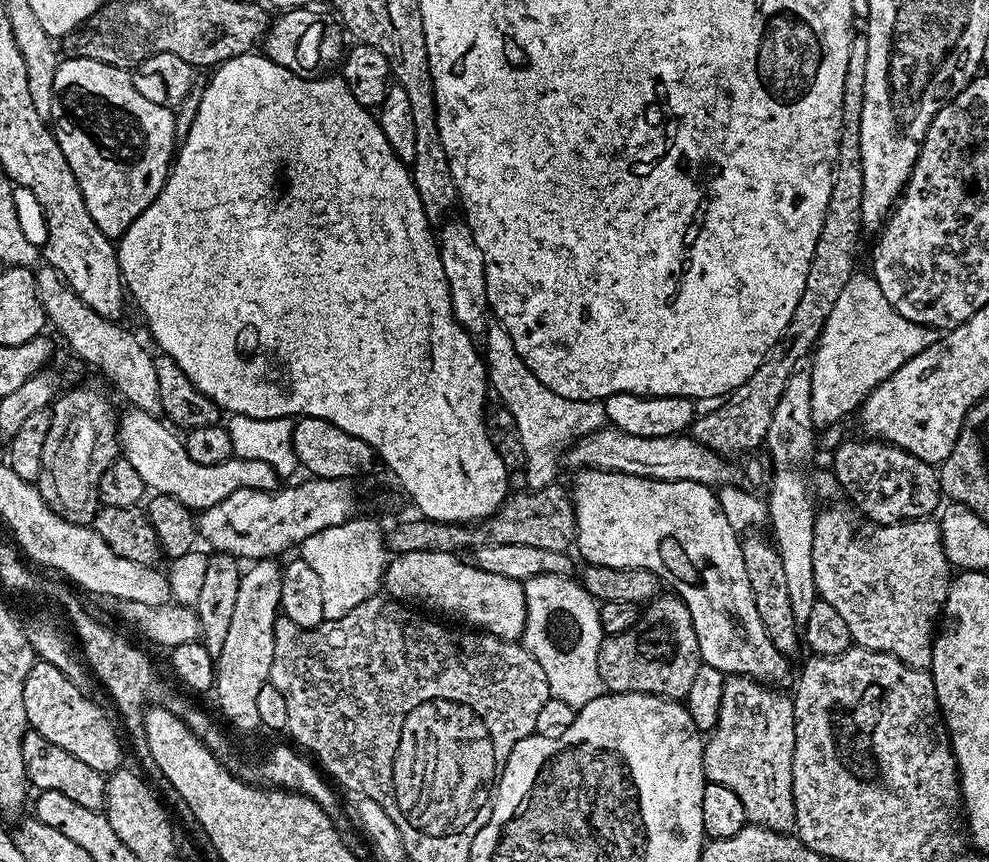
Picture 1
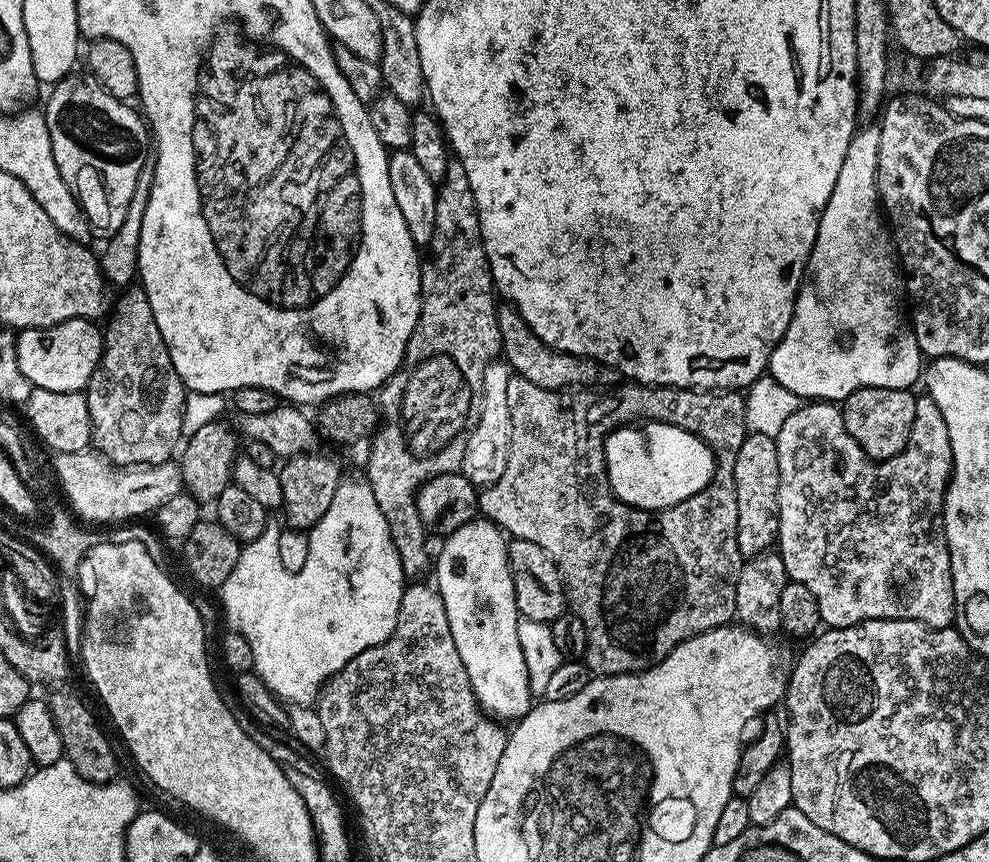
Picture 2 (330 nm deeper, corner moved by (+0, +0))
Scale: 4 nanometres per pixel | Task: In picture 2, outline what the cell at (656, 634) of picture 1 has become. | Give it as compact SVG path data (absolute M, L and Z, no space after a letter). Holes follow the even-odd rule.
M511 375L507 382L506 400L510 413L510 448L506 458L506 470L498 482L483 489L478 496L478 512L485 520L497 524L509 537L534 542L546 550L546 554L556 563L566 589L566 600L571 611L582 618L582 626L586 626L586 642L588 648L584 652L583 662L588 671L596 676L621 676L627 672L644 672L653 668L674 646L686 642L703 632L722 628L733 623L736 614L736 587L740 567L745 562L738 550L738 494L734 478L734 462L738 458L738 450L742 450L742 442L750 429L746 422L745 397L736 390L701 390L699 388L675 388L669 384L642 384L639 382L621 382L609 392L595 389L550 389L540 387L521 376ZM637 422L652 422L658 424L673 424L682 430L694 433L712 452L716 460L716 473L712 476L711 484L705 486L698 494L686 498L669 508L659 512L648 512L645 508L631 508L622 503L612 494L608 486L608 475L605 470L604 440L616 428L635 425Z

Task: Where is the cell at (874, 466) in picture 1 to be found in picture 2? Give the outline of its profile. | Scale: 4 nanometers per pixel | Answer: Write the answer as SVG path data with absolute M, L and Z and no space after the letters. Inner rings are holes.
M863 388L843 400L842 411L850 438L862 446L865 454L871 460L889 460L908 445L916 417L916 396L907 388Z

